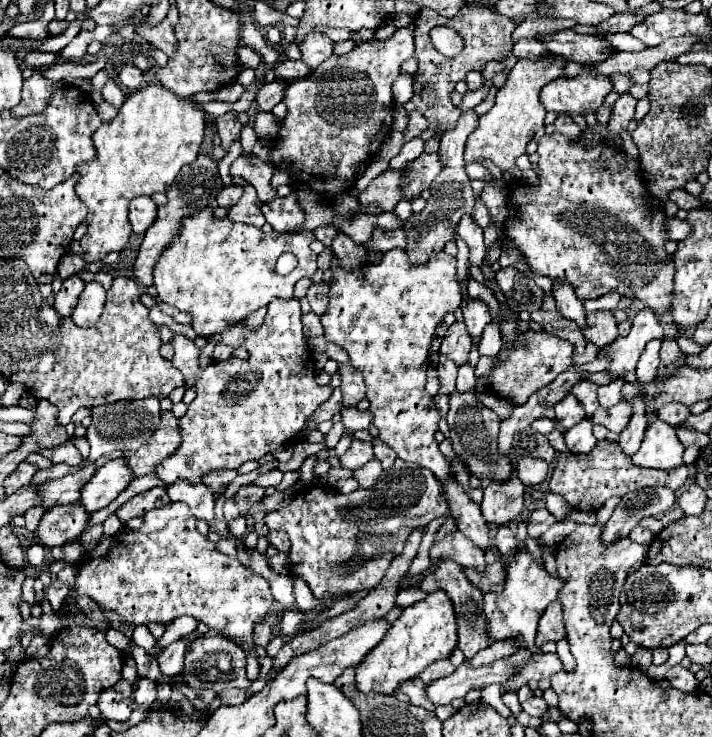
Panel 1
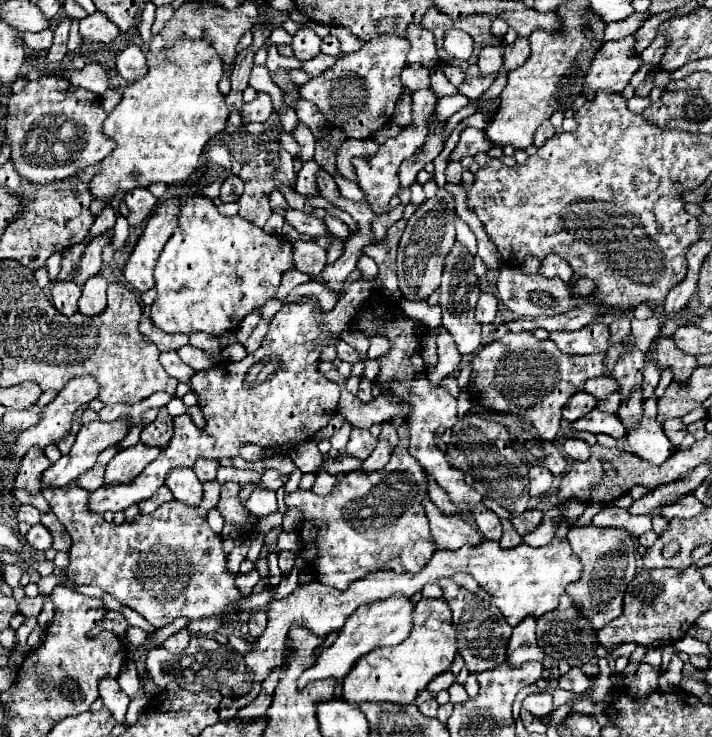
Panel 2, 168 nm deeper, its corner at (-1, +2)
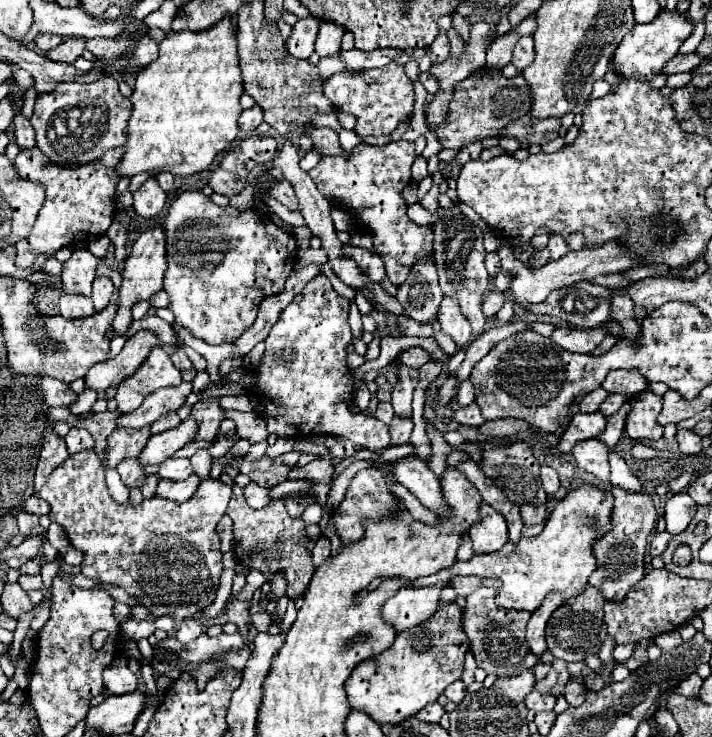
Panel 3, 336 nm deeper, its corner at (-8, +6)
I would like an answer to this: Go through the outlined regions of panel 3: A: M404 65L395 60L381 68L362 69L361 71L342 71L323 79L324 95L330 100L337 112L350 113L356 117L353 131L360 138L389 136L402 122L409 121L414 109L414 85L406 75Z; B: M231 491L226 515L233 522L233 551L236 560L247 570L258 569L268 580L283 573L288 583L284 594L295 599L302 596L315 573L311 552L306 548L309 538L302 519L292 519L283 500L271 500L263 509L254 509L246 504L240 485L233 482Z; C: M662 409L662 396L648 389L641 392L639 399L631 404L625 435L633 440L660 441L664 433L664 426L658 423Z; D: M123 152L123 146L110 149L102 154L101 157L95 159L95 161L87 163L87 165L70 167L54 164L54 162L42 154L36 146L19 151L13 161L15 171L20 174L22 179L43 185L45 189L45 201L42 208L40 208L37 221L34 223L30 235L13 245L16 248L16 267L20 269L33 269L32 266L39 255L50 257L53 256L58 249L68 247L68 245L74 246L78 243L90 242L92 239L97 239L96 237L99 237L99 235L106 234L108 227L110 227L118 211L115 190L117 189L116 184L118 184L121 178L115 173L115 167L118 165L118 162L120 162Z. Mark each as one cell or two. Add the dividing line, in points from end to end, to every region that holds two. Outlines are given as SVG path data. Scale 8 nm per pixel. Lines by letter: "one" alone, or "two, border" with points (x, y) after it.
A: one
B: one
C: one
D: one

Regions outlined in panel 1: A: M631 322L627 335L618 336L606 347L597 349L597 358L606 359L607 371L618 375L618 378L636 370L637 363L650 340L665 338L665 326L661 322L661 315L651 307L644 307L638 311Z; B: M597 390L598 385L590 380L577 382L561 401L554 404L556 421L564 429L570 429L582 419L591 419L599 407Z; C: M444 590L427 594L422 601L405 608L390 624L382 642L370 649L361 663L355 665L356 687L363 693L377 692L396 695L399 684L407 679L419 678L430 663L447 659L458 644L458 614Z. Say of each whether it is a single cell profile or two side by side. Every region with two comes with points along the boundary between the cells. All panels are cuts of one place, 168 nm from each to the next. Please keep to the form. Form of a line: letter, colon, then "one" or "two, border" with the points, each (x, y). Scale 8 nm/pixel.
A: one
B: two, border (569, 392), (573, 394), (583, 408), (585, 417)
C: one

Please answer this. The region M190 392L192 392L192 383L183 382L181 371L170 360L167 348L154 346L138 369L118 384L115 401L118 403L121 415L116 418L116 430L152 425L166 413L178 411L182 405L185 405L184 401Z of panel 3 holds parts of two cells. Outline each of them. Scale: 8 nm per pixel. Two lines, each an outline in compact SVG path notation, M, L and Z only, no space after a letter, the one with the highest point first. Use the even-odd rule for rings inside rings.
M154 346L138 369L118 384L115 395L118 410L131 413L150 393L163 387L179 387L182 382L181 371L170 360L167 348Z
M182 382L179 387L163 387L150 393L138 409L131 413L121 413L116 418L116 430L141 428L152 425L166 413L178 411L185 405L185 399L192 392L191 382Z

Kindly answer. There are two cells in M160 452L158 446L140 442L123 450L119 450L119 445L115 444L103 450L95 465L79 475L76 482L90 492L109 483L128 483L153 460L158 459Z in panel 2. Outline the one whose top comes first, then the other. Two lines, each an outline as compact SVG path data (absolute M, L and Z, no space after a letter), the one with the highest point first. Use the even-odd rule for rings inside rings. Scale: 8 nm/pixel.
M137 443L132 447L119 450L105 470L105 484L128 483L139 476L147 465L158 459L161 450L158 446Z
M115 444L115 446L108 447L102 451L102 453L98 456L95 465L88 469L86 473L82 473L77 477L76 482L78 482L79 486L83 486L83 489L87 489L90 492L95 491L105 485L105 470L107 468L107 464L119 453L119 445Z

